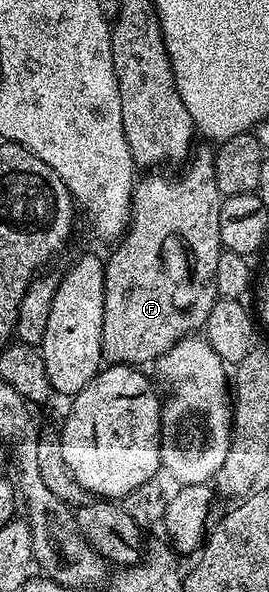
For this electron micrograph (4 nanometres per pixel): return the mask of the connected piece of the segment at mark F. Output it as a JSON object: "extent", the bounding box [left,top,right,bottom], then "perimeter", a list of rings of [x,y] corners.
{"extent":[101,147,223,366],"perimeter":[[[198,147],[196,149],[195,155],[184,165],[185,168],[182,170],[178,176],[153,176],[157,174],[145,174],[145,176],[136,181],[133,186],[133,210],[129,217],[129,226],[125,230],[124,236],[120,240],[116,241],[112,245],[113,253],[110,256],[107,256],[105,260],[105,297],[103,298],[103,334],[101,335],[101,359],[106,365],[110,364],[128,364],[130,366],[146,366],[145,364],[152,365],[158,357],[164,354],[167,349],[169,349],[170,344],[179,342],[183,339],[184,336],[192,336],[194,334],[200,333],[204,329],[207,318],[211,314],[211,306],[219,298],[217,295],[217,287],[215,286],[215,274],[217,273],[217,267],[219,266],[219,258],[222,254],[221,239],[219,238],[219,210],[221,209],[221,201],[223,199],[219,186],[216,185],[216,166],[214,164],[214,157],[211,155],[211,152],[205,148]]]}

